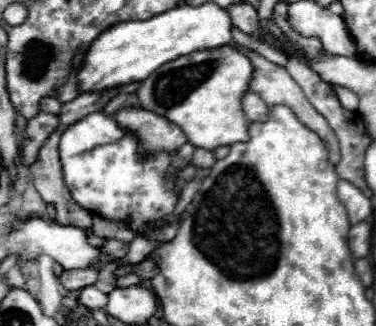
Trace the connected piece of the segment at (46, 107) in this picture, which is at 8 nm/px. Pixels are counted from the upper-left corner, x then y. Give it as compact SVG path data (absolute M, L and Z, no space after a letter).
M43 96L39 102L39 108L49 114L57 114L61 110L61 102L55 96Z

